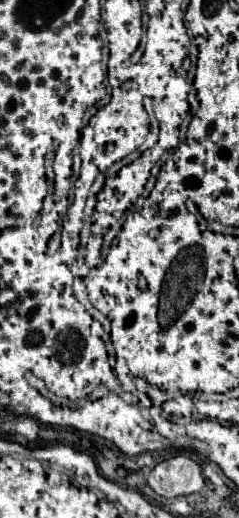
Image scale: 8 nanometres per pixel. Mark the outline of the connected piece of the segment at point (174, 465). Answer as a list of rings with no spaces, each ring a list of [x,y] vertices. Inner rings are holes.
[[[185,455],[161,461],[147,477],[149,487],[167,499],[191,495],[205,487],[203,469]]]

